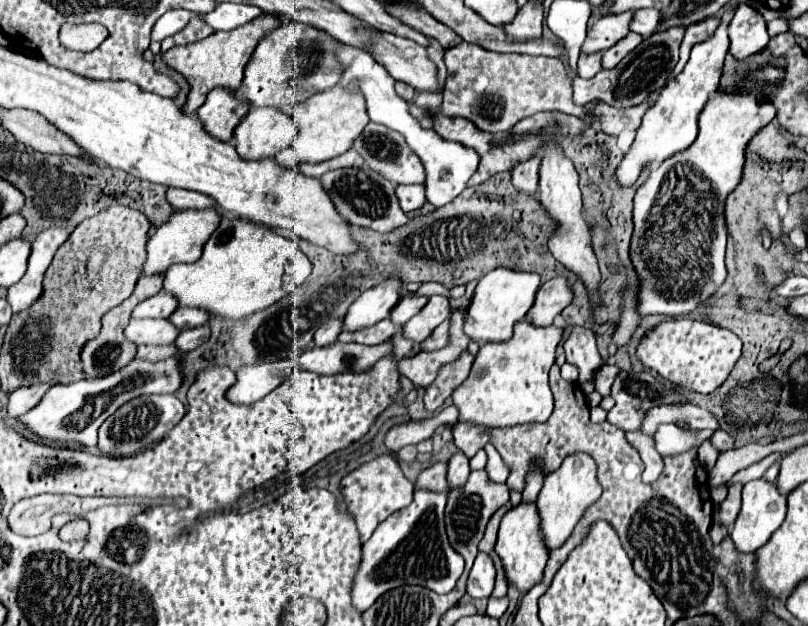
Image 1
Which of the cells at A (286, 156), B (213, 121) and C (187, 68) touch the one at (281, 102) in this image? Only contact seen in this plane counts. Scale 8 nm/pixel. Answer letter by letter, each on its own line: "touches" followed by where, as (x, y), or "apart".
A: apart
B: touches (241, 100)
C: touches (252, 52)

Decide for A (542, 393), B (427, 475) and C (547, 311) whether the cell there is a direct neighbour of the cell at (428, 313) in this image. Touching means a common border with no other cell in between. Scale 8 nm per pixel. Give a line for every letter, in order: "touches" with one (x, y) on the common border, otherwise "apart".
A: apart
B: apart
C: apart

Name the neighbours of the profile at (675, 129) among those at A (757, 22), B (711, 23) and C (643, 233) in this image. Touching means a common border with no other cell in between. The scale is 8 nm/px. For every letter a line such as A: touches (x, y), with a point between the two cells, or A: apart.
A: touches (726, 32)
B: touches (694, 46)
C: touches (696, 136)

